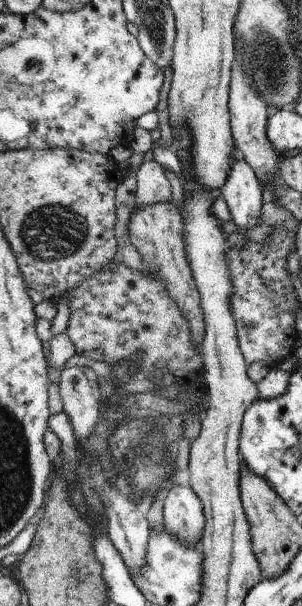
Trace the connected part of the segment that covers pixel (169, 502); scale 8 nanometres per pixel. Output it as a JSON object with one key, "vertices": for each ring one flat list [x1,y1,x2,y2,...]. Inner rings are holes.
{"vertices":[[174,485,163,497,163,524,185,545,199,546,206,526,205,508,191,487]]}

